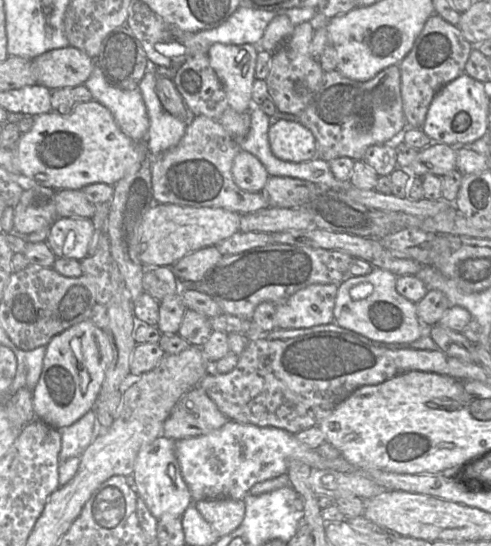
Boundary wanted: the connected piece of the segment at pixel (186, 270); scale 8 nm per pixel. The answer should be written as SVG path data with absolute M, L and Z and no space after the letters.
M216 246L187 254L170 267L179 281L199 281L222 258Z

